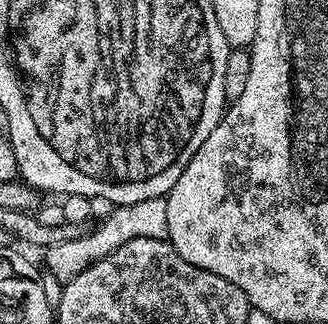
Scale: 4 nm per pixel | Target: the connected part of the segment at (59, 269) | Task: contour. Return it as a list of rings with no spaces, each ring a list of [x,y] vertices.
[[[164,196],[159,198],[147,198],[147,202],[135,202],[134,204],[122,204],[112,209],[113,213],[102,222],[101,225],[94,227],[83,238],[72,239],[71,242],[61,245],[53,245],[44,249],[45,264],[50,273],[65,282],[69,277],[77,275],[83,271],[89,264],[94,264],[97,260],[103,259],[111,250],[115,250],[119,246],[123,246],[123,242],[131,242],[131,238],[155,238],[163,240],[167,237],[167,202]]]

